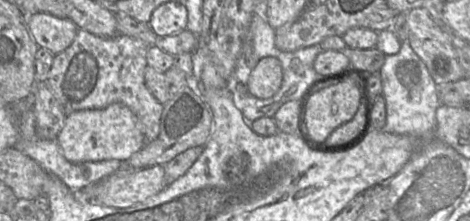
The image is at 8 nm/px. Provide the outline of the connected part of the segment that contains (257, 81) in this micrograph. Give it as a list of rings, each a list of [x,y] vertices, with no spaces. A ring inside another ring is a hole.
[[[265,57],[251,70],[246,91],[258,99],[268,99],[278,92],[282,80],[280,62],[274,57]]]

